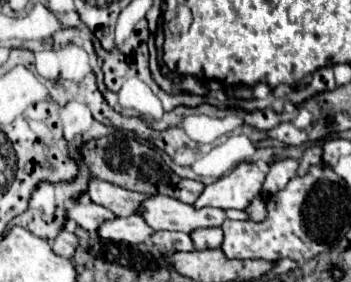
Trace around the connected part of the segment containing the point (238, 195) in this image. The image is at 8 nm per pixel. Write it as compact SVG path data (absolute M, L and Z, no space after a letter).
M252 162L238 164L230 174L220 180L208 184L200 198L196 200L196 208L214 206L214 208L238 208L244 210L262 190L266 174Z

